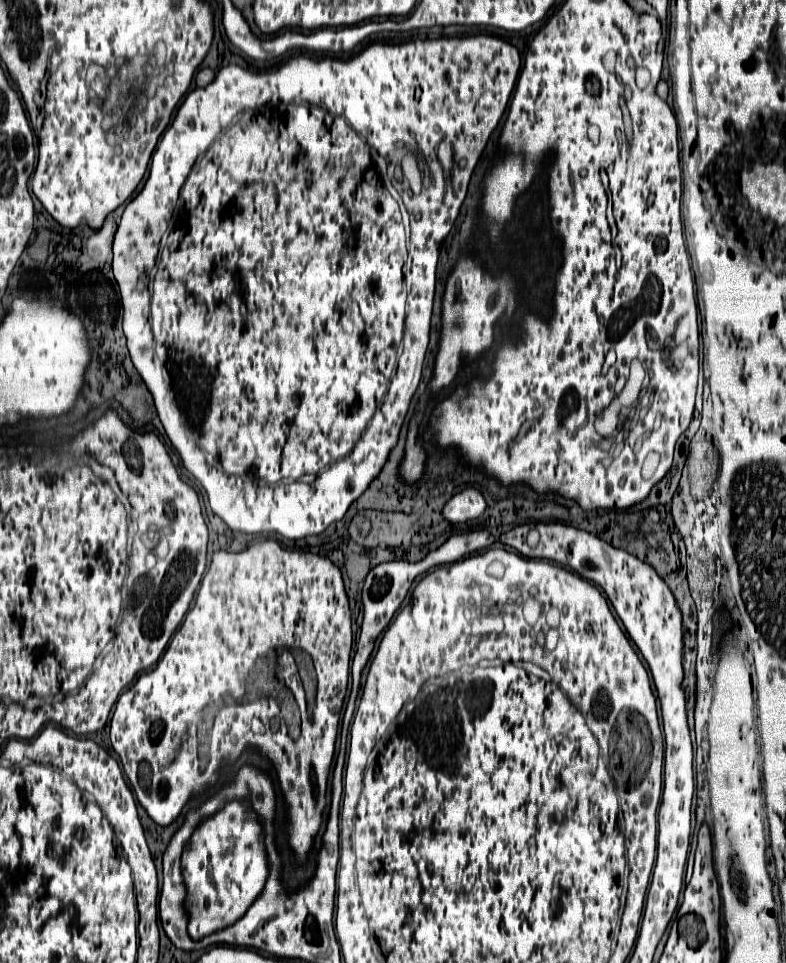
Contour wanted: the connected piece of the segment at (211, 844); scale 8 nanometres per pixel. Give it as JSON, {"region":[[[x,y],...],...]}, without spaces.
{"region":[[[231,802],[225,810],[205,820],[185,848],[181,864],[187,884],[191,938],[199,940],[237,922],[259,896],[267,878],[267,856],[263,848],[261,824],[249,804]]]}

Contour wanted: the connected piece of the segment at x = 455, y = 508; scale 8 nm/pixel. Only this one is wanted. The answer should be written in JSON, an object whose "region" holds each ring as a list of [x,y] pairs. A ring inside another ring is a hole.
{"region":[[[465,488],[463,492],[455,494],[443,508],[443,516],[457,524],[457,522],[469,522],[479,518],[485,512],[485,500],[479,490],[475,488]]]}

